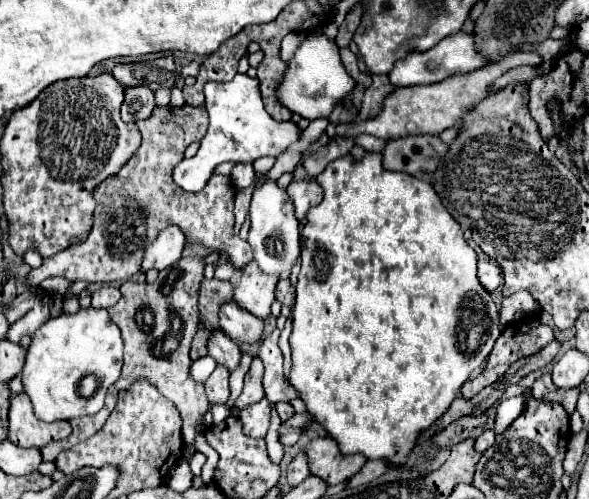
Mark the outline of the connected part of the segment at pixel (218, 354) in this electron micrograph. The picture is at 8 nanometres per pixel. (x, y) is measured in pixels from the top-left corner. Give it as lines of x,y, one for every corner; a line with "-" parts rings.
216,332
210,342
208,342
208,354
222,366
226,366
230,372
236,370
236,366
240,364
242,358
242,350
238,348
236,342
232,342
232,338
228,338
224,332

